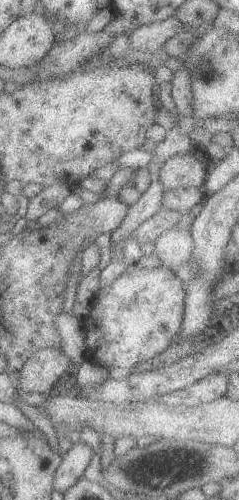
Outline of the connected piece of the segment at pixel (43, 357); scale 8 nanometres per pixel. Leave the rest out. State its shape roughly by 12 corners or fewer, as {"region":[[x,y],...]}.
{"region":[[61,348],[39,349],[21,368],[19,394],[50,396],[68,370]]}

